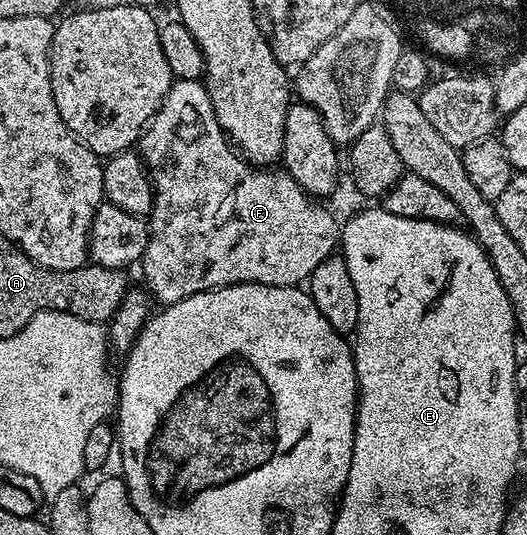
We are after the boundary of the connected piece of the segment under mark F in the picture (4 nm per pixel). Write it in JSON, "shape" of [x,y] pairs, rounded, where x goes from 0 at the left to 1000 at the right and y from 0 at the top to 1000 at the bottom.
{"shape":[[[332,148],[326,153],[321,174],[309,185],[309,194],[302,200],[300,211],[288,219],[275,249],[264,256],[260,288],[271,299],[271,308],[279,314],[294,353],[294,374],[283,404],[279,464],[268,486],[268,501],[271,499],[271,521],[279,527],[275,542],[296,568],[334,566],[351,555],[366,555],[383,544],[410,544],[414,536],[440,536],[446,529],[501,529],[512,536],[556,536],[573,531],[577,523],[588,518],[603,492],[630,482],[634,469],[628,467],[634,462],[638,467],[639,456],[645,452],[645,411],[636,411],[605,381],[611,378],[579,363],[564,346],[564,338],[556,338],[556,331],[546,327],[543,320],[535,316],[486,316],[454,288],[438,262],[431,258],[429,249],[419,241],[419,234],[404,211],[404,196],[397,189],[391,161],[376,148],[366,151]]]}

